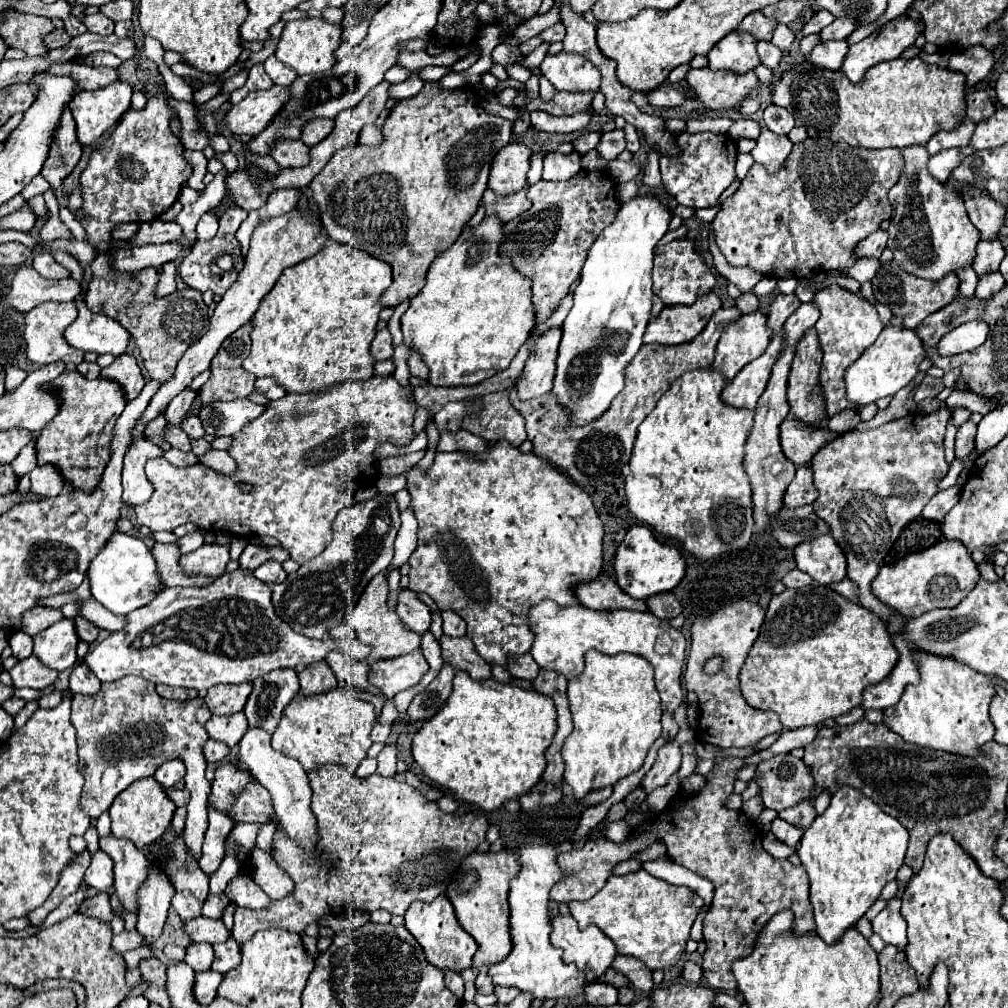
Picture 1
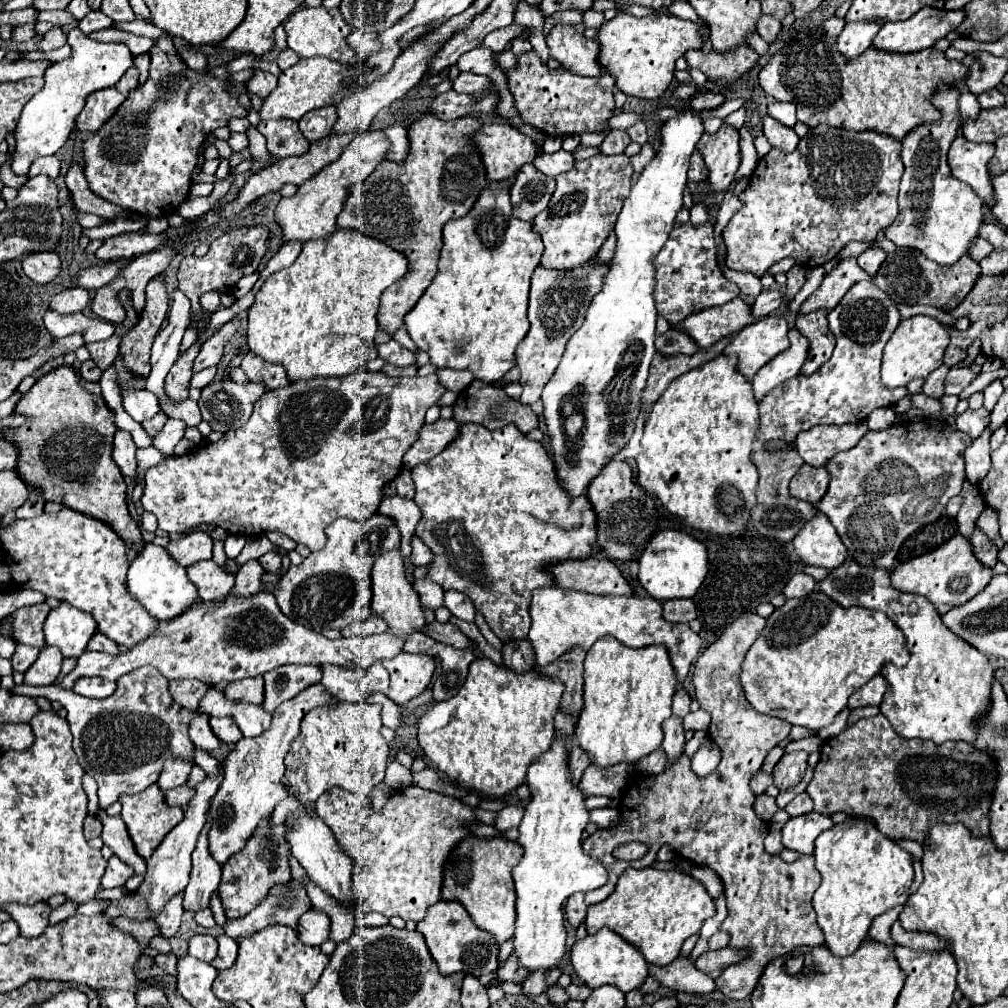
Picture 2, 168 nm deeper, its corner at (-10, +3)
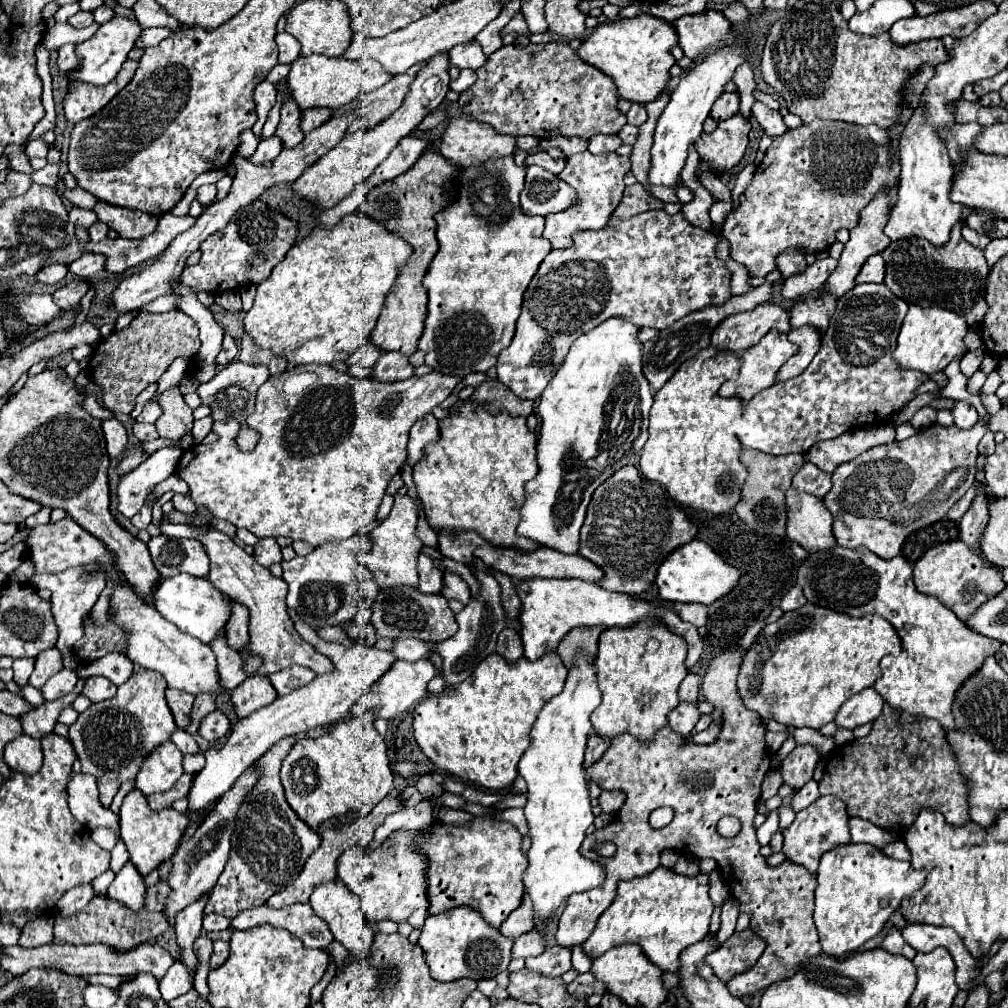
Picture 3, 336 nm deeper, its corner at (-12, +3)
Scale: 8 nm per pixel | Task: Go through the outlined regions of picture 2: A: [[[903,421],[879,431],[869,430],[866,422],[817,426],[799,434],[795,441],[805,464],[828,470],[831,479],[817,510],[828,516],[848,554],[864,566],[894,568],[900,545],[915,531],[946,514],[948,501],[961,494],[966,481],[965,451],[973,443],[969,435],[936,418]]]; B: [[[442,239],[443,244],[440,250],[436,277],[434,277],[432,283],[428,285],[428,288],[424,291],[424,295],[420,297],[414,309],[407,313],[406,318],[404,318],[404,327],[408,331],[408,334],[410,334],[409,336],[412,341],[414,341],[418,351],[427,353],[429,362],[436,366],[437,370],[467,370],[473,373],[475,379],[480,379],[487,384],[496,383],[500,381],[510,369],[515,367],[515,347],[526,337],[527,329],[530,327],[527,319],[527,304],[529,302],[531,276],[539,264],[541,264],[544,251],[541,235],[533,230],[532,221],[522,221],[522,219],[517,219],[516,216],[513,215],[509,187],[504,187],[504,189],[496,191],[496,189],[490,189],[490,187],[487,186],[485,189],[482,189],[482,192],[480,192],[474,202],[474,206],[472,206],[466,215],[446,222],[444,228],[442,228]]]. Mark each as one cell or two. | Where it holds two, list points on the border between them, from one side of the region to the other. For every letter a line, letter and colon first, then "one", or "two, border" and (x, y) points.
A: two, border (869, 430), (856, 444), (847, 450), (838, 452), (825, 466)
B: one

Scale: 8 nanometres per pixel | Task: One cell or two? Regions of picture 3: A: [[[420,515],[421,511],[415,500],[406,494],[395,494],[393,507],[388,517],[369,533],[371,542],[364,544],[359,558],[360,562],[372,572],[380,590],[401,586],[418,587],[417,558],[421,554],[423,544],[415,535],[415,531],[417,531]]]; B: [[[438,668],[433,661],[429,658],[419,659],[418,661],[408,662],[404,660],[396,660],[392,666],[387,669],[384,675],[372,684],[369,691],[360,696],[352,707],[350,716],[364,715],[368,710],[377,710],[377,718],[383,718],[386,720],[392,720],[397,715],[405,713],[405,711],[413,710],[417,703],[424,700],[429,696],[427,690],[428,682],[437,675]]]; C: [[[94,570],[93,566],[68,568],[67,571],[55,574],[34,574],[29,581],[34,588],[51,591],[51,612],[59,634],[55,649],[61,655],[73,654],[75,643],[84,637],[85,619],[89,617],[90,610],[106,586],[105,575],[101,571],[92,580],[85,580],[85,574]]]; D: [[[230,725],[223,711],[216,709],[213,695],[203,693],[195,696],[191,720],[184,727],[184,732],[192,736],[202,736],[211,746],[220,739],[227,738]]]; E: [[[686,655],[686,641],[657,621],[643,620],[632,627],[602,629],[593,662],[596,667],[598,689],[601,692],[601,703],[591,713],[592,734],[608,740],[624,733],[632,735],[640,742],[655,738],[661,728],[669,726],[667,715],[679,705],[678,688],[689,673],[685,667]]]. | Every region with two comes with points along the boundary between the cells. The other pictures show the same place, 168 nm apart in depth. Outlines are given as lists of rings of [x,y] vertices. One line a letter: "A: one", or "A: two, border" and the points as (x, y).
A: one
B: one
C: one
D: two, border (216, 709), (212, 710), (199, 723), (199, 735)
E: one

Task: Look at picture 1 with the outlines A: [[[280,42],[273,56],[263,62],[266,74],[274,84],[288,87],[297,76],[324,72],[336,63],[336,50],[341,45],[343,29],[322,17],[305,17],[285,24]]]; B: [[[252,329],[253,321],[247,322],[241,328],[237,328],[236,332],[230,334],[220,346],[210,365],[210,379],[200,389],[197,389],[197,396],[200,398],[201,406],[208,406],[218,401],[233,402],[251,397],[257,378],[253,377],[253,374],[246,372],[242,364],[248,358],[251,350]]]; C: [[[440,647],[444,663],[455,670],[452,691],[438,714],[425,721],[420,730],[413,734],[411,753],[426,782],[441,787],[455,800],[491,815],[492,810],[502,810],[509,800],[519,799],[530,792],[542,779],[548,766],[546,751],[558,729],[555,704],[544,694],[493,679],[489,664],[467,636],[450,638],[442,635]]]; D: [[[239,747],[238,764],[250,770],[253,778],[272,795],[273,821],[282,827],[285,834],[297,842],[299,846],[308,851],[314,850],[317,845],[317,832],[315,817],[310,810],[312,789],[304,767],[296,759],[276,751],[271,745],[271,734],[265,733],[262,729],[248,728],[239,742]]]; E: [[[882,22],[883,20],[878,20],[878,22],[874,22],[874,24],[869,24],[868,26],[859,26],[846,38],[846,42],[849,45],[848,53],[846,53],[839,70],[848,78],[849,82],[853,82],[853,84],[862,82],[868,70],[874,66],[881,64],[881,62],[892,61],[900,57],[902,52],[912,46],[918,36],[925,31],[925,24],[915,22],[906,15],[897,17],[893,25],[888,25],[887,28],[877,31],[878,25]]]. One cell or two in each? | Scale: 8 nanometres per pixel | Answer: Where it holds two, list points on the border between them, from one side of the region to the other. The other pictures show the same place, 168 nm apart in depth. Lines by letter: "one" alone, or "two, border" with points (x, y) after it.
A: two, border (273, 56), (291, 67), (299, 75)
B: one
C: two, border (455, 671), (463, 670), (473, 679), (479, 681), (492, 679)
D: one
E: two, border (876, 31), (862, 39), (849, 46)

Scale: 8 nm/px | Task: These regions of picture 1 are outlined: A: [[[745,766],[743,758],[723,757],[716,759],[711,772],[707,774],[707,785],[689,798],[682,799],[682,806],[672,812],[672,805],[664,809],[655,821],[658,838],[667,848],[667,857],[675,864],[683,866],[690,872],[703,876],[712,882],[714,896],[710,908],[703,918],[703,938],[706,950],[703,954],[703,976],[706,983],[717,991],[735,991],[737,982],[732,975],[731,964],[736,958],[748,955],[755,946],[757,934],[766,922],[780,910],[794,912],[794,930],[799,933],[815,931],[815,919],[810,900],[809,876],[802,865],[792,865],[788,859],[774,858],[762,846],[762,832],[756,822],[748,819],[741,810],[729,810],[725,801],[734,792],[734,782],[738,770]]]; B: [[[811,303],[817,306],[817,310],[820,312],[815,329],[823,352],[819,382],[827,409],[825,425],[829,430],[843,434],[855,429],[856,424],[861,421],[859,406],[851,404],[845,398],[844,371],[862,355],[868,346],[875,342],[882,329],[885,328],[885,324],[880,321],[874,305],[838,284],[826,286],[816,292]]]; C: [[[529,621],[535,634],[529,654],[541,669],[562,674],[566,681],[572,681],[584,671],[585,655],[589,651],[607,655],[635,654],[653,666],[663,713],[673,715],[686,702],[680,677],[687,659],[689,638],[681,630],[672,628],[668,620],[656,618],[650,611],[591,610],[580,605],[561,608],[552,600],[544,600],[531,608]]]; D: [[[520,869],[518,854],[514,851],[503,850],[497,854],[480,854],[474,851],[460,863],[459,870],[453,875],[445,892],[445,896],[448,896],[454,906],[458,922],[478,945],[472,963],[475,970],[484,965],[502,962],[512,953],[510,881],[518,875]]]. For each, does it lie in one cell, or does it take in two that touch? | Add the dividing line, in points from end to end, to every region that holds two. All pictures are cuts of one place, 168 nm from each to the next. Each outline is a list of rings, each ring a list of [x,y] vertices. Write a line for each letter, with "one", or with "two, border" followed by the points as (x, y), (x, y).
A: one
B: two, border (857, 409), (847, 407), (827, 419)
C: one
D: one

